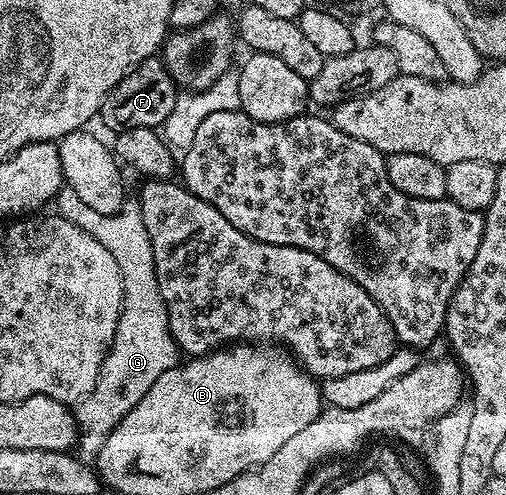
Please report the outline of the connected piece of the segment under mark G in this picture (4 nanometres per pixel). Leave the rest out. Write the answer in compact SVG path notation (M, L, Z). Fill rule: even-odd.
M63 186L56 197L57 215L68 222L80 226L82 232L92 234L112 258L116 258L116 266L120 266L122 279L122 309L118 311L116 334L112 338L112 346L100 366L100 374L96 378L96 386L79 400L76 405L76 419L83 437L97 446L106 439L116 425L122 421L148 394L148 389L164 374L164 370L172 370L180 362L178 344L172 338L166 303L160 298L160 286L156 282L156 266L152 258L152 242L148 238L148 229L144 226L142 207L137 199L130 198L116 214L105 216L96 214L89 206L84 206L80 198L76 198L76 190Z

